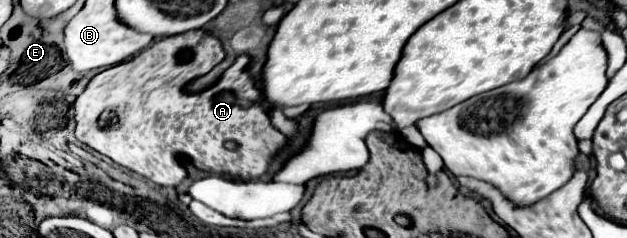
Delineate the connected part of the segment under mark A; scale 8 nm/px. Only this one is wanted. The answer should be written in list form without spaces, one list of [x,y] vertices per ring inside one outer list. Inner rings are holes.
[[[201,29],[155,41],[131,61],[113,65],[89,81],[87,89],[75,99],[73,105],[77,139],[97,153],[109,157],[123,169],[129,169],[163,187],[177,187],[187,177],[185,163],[191,163],[199,171],[229,179],[259,179],[267,173],[271,159],[279,153],[279,149],[287,145],[287,139],[277,133],[277,129],[271,125],[269,113],[261,107],[259,91],[255,89],[255,83],[247,71],[249,57],[237,57],[215,85],[203,91],[191,89],[193,79],[207,75],[225,57],[227,55],[221,41],[205,35]],[[229,141],[237,143],[237,147],[225,147]]]

